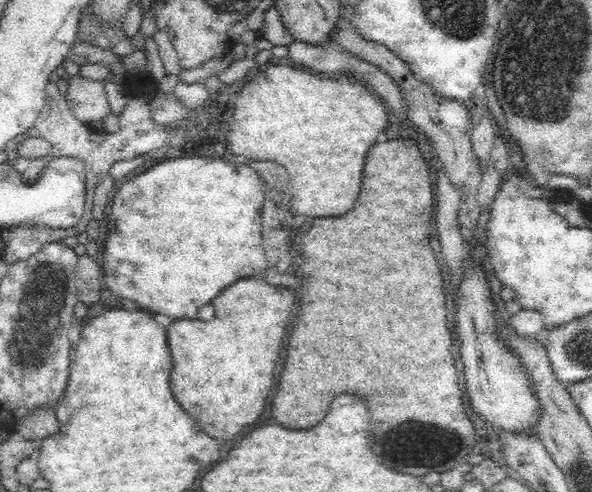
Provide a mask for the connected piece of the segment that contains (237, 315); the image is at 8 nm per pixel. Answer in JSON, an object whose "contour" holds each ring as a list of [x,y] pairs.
{"contour":[[[250,277],[216,296],[214,320],[175,319],[168,326],[174,362],[172,394],[210,438],[230,440],[264,412],[292,308],[294,296],[290,290]]]}

